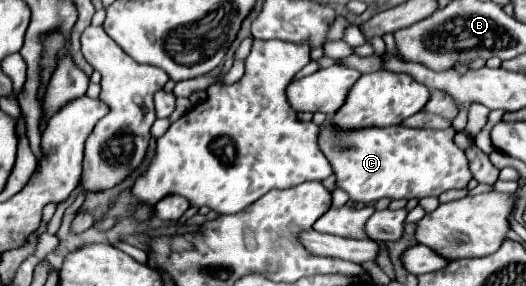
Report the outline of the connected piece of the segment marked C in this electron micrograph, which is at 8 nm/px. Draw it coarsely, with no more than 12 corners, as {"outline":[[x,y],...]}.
{"outline":[[452,127],[334,131],[318,143],[356,203],[472,179]]}

